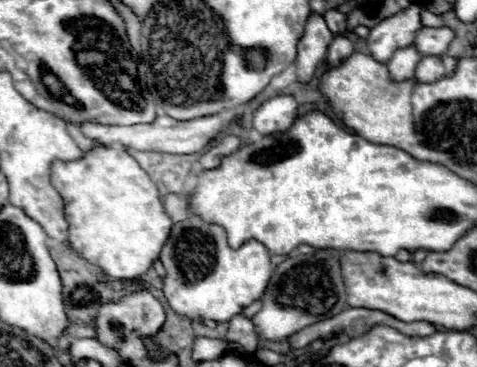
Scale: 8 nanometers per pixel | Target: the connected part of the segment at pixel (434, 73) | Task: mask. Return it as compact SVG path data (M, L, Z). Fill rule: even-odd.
M448 54L426 56L416 68L416 78L420 82L436 82L442 80L442 76L450 76L454 68L458 68L458 58L452 58Z

